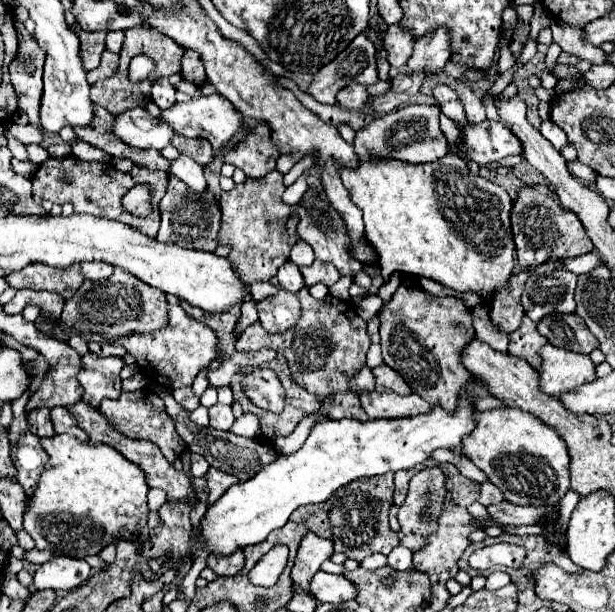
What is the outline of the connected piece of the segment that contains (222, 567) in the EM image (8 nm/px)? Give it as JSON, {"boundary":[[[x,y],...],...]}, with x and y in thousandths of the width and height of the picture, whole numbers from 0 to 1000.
{"boundary":[[[385,900],[385,907],[376,907],[376,913],[353,913],[353,910],[337,913],[337,926],[350,930],[353,940],[382,940],[395,930],[395,923],[398,923],[395,900]]]}

